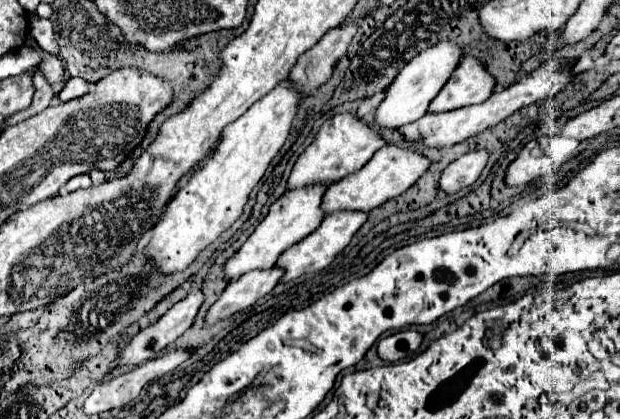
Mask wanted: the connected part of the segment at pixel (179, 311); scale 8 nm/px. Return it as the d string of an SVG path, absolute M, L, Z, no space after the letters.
M201 291L189 293L183 301L175 303L155 325L149 325L121 351L119 365L141 365L157 357L167 345L175 343L193 323L199 307L203 305L205 295Z

